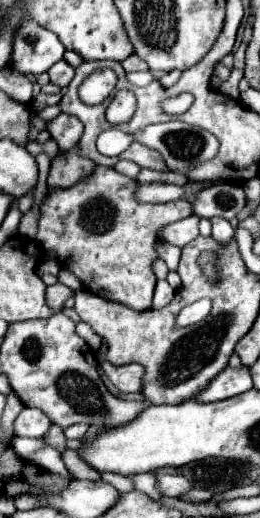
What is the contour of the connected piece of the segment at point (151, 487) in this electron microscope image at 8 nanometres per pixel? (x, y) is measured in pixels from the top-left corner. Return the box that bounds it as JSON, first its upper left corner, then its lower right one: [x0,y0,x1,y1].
[129,472,161,500]

